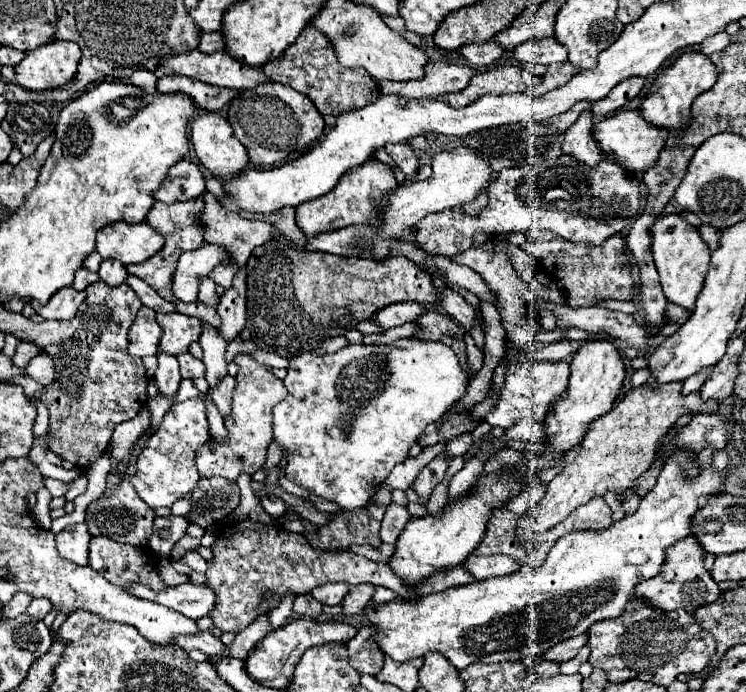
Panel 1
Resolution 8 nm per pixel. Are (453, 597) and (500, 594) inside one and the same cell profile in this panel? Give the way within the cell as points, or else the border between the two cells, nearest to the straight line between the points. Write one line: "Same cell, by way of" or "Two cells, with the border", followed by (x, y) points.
Same cell, by way of (482, 605)

